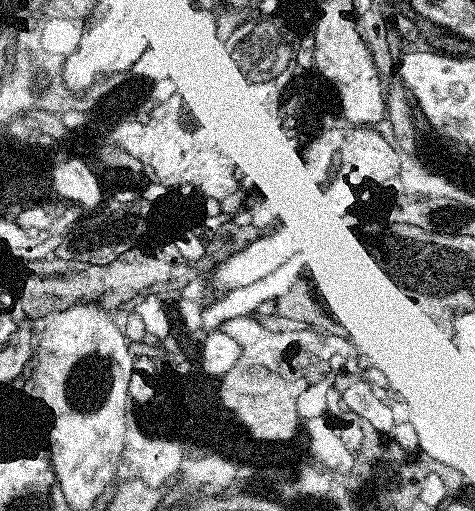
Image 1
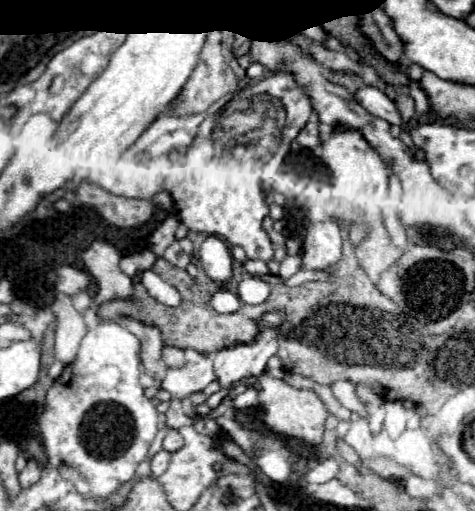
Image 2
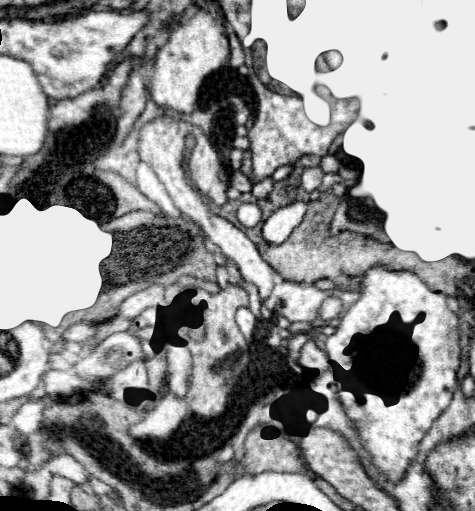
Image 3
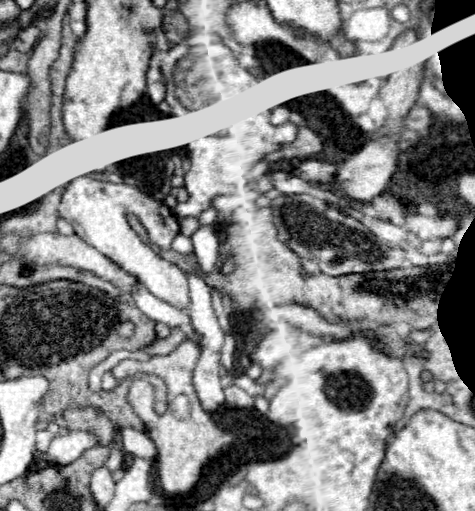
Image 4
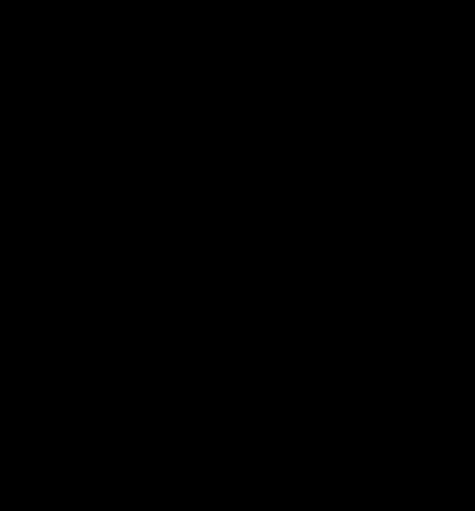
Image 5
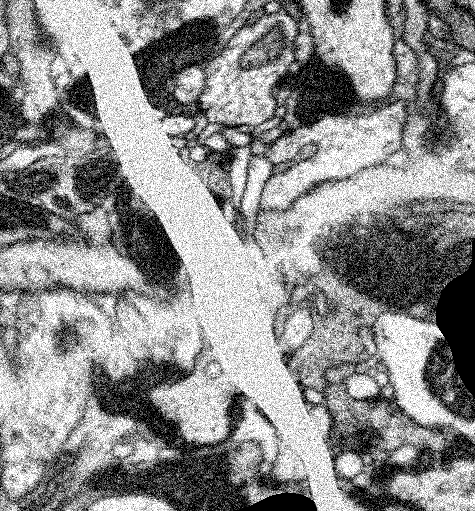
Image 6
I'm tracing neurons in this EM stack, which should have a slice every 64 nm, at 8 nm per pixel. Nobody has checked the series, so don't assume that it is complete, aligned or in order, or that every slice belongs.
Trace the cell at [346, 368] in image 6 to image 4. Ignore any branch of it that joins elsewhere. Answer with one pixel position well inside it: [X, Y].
[78, 417]

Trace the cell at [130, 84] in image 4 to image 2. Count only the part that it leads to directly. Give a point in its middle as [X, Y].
[360, 184]

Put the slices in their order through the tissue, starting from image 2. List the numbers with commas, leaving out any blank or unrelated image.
2, 3, 1, 4, 6

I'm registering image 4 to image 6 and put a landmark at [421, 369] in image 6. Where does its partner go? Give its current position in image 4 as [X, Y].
[4, 425]

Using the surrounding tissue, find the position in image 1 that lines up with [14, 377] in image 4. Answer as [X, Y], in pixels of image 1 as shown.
[469, 302]

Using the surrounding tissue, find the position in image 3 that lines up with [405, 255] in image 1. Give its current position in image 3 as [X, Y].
[130, 247]

